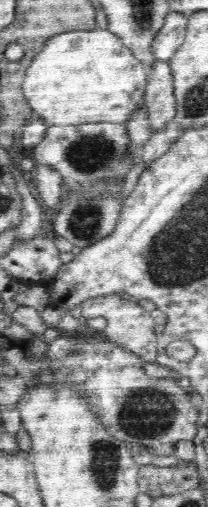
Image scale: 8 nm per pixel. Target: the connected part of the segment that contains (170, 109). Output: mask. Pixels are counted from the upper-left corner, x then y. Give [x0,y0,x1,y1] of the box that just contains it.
[144,61,176,134]

